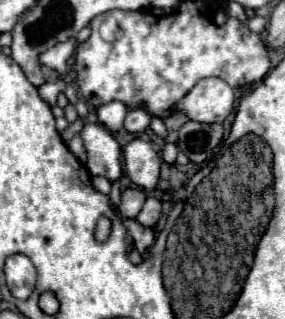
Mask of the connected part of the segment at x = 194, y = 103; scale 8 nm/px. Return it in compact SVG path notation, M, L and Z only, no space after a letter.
M220 78L200 80L178 104L176 108L196 122L224 122L234 108L234 90Z

